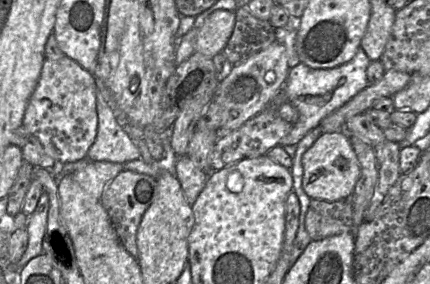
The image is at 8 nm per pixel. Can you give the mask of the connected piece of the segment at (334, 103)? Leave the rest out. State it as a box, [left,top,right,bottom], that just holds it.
[277,16,370,268]

